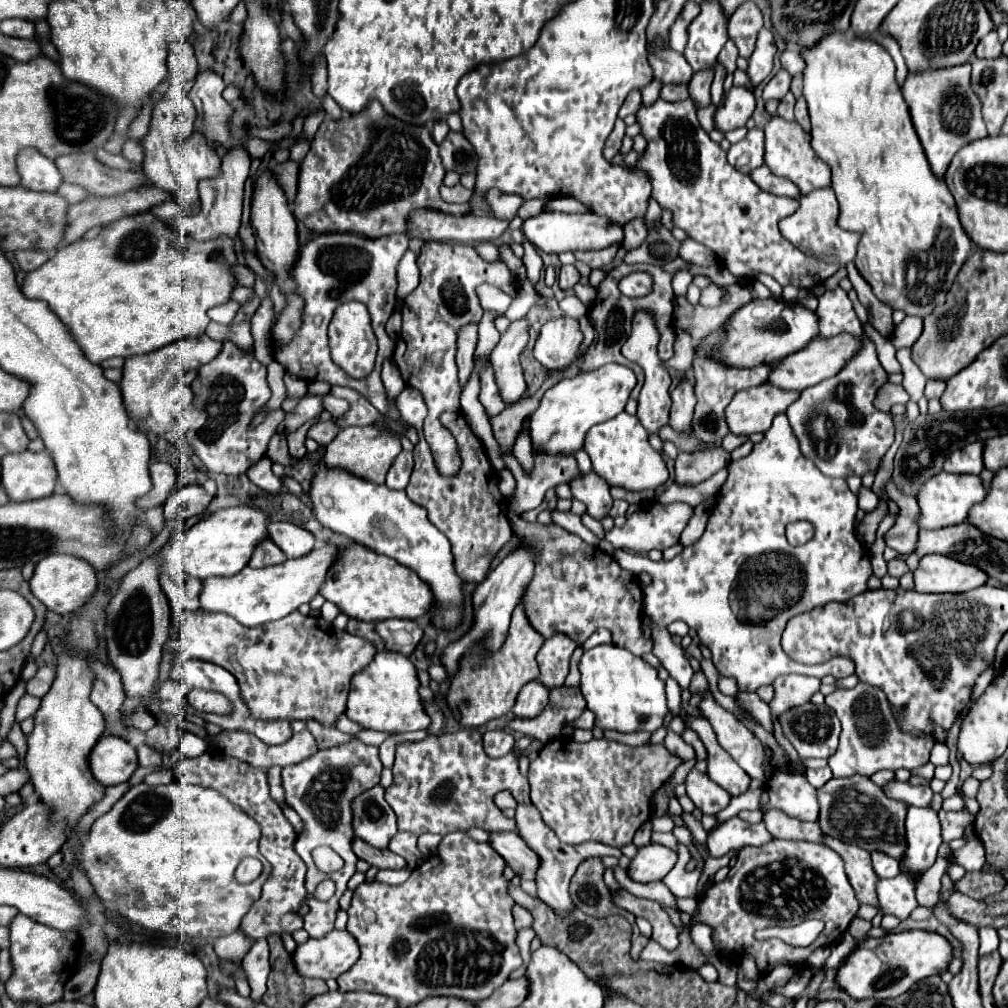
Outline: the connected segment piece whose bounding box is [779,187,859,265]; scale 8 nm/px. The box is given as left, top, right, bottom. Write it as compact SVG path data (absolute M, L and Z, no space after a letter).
M831 187L815 189L809 195L801 195L799 201L801 201L801 207L793 215L781 219L781 223L779 223L779 229L781 229L783 237L789 239L797 249L801 249L805 253L811 251L813 257L817 257L821 261L841 263L841 265L851 263L857 255L859 235L851 233L851 231L845 231L837 225L839 203L837 203L837 197L835 197L833 189Z

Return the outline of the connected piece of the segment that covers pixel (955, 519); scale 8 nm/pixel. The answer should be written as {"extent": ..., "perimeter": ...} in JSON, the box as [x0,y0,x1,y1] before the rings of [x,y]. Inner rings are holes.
{"extent":[919,471,987,529],"perimeter":[[[941,471],[939,475],[931,477],[923,489],[919,491],[919,505],[921,505],[921,517],[919,517],[919,525],[923,529],[941,529],[941,527],[949,527],[949,525],[959,525],[959,521],[965,521],[969,515],[969,509],[973,505],[977,505],[979,501],[983,501],[987,495],[981,477],[979,475],[951,475]]]}

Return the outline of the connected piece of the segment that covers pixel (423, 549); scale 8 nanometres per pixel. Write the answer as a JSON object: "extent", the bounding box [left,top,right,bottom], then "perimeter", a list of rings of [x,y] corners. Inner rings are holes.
{"extent":[307,467,461,627],"perimeter":[[[323,467],[311,479],[307,491],[313,513],[323,527],[357,541],[375,553],[387,555],[405,567],[411,567],[425,583],[429,583],[435,605],[433,605],[433,625],[455,627],[461,621],[461,579],[455,575],[451,545],[435,525],[427,519],[427,509],[415,505],[407,499],[405,491],[387,489],[387,485],[375,485],[363,477],[355,477],[345,469]]]}

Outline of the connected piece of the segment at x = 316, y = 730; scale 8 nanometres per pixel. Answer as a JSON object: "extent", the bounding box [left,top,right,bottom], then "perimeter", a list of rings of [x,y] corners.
{"extent":[307,719,351,749],"perimeter":[[[309,719],[307,721],[307,729],[315,735],[317,743],[319,743],[319,749],[327,749],[327,747],[333,747],[333,745],[339,745],[339,743],[349,743],[351,741],[351,735],[345,735],[341,731],[337,731],[335,727],[323,727],[319,721],[315,719]]]}

